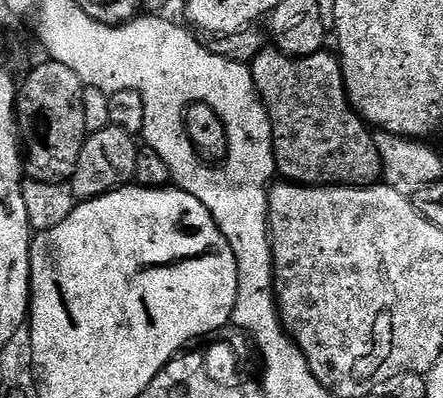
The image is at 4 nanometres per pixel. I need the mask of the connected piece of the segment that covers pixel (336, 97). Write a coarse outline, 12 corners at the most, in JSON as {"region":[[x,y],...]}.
{"region":[[337,54],[249,64],[274,165],[303,185],[368,187],[380,153]]}

